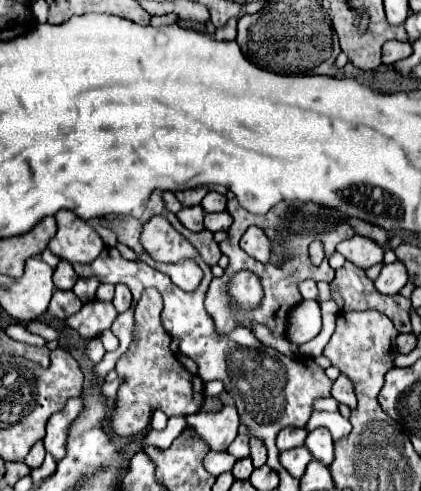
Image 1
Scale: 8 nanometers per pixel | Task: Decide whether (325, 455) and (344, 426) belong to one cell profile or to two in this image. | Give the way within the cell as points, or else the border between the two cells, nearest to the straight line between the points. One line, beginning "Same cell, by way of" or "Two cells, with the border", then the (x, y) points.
Two cells, with the border (309, 432), (313, 431), (314, 429), (317, 429), (318, 427), (325, 427), (332, 434), (332, 437), (335, 440)

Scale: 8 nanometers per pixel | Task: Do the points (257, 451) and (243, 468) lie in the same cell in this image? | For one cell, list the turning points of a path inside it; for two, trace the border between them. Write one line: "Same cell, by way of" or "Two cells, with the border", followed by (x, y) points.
Two cells, with the border (249, 456), (252, 458), (253, 466), (255, 468)

